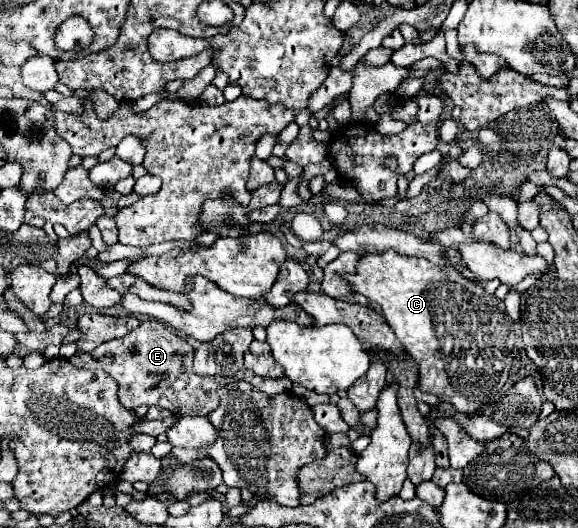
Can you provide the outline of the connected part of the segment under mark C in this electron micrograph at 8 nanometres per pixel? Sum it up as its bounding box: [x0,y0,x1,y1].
[343,250,524,414]

